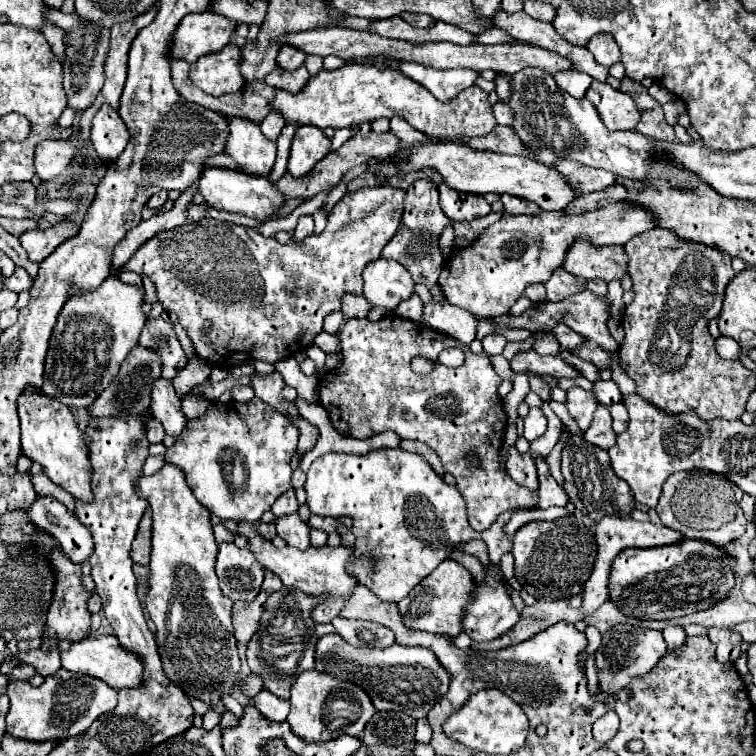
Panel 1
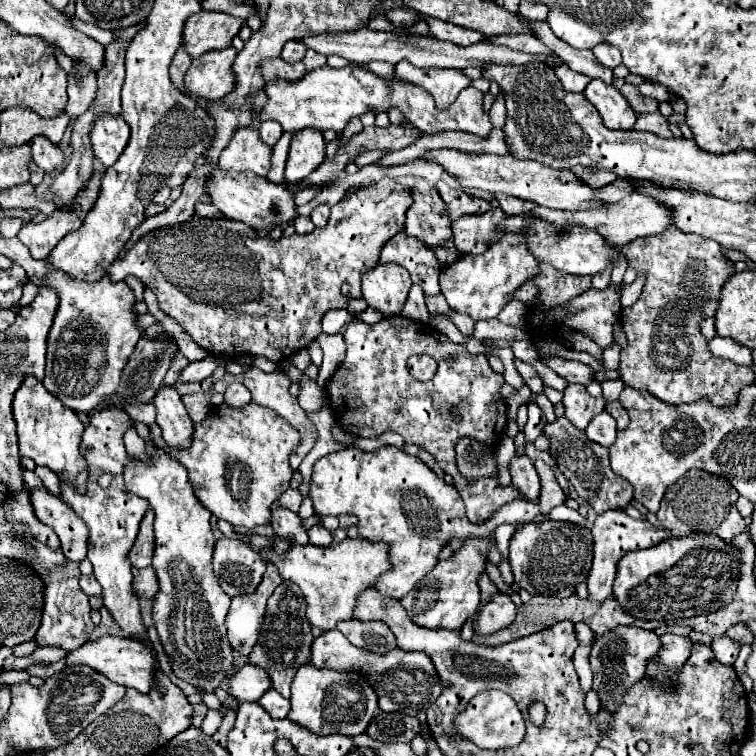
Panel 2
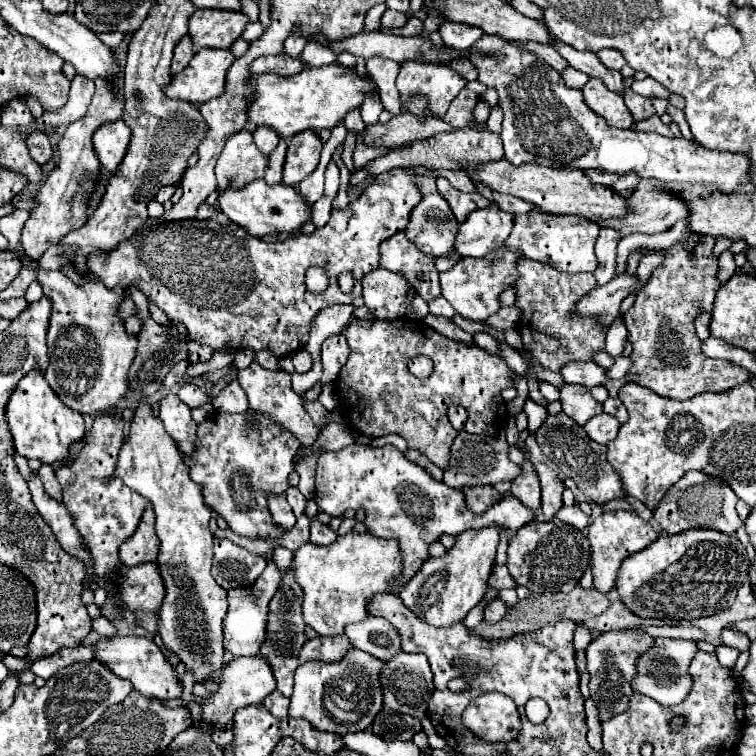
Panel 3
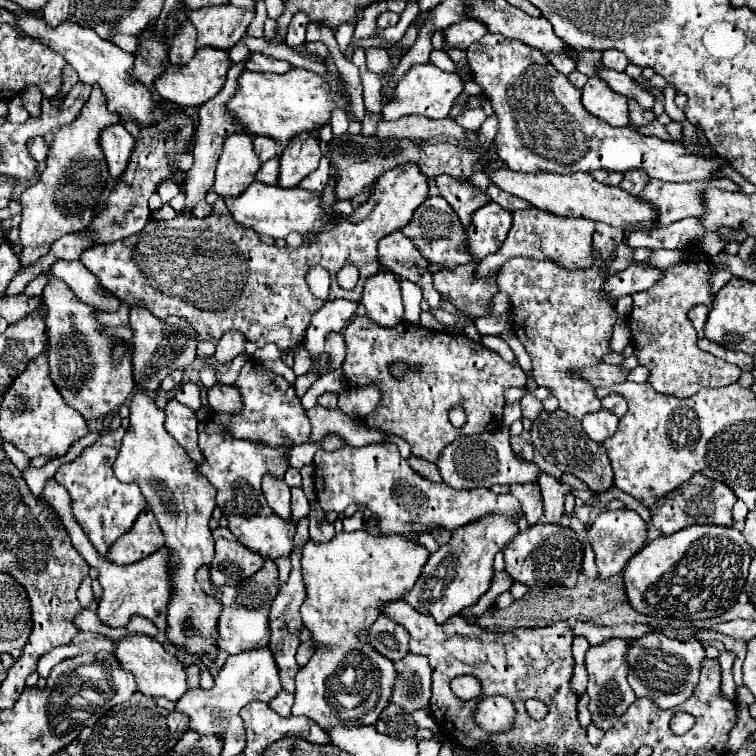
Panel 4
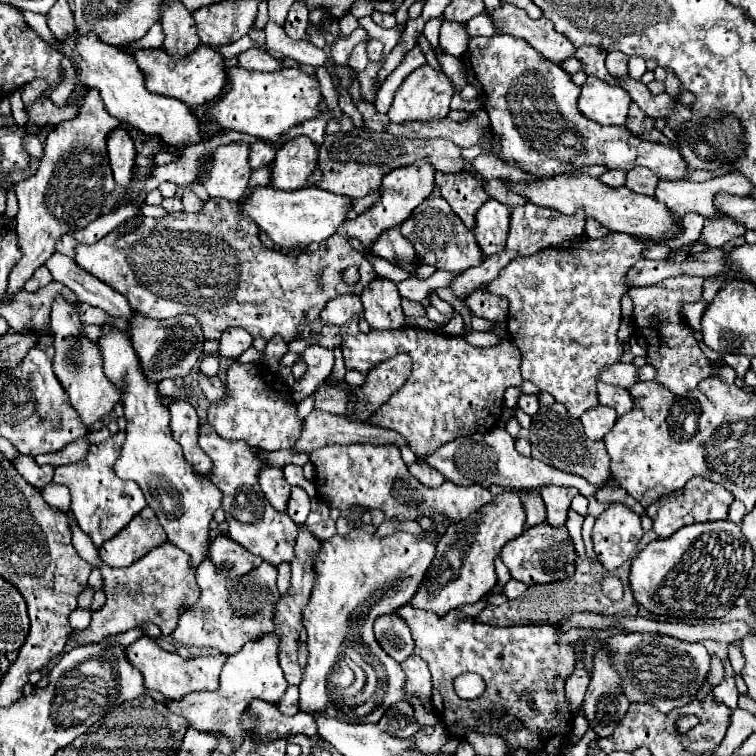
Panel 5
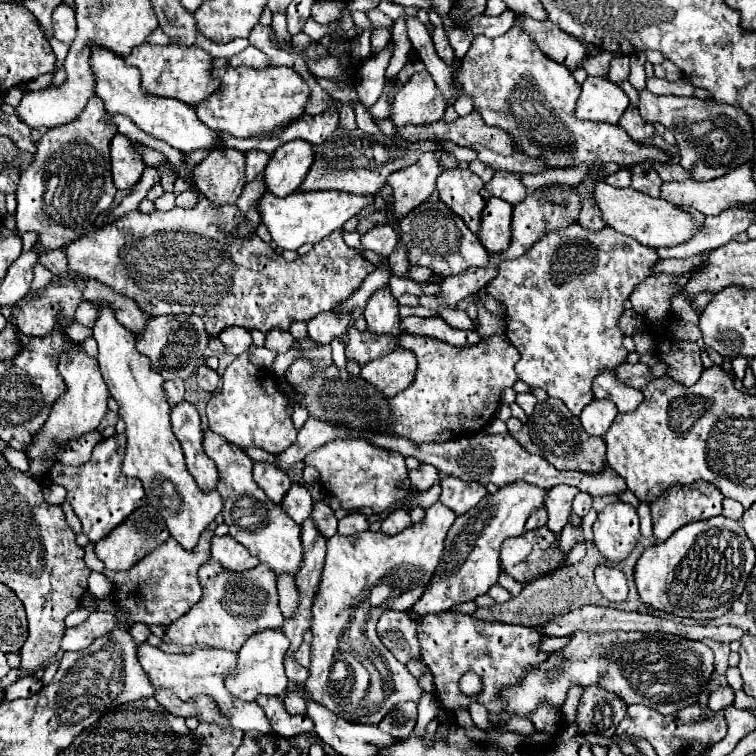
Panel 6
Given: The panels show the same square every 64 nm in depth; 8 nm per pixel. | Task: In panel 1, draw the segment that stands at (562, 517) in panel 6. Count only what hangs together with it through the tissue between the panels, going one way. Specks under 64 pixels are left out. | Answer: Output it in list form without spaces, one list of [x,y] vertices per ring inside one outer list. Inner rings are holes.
[[[536,456],[536,468],[538,468],[538,480],[540,480],[540,490],[538,490],[538,508],[550,508],[550,506],[566,506],[568,494],[564,488],[550,476],[548,464],[542,456]]]

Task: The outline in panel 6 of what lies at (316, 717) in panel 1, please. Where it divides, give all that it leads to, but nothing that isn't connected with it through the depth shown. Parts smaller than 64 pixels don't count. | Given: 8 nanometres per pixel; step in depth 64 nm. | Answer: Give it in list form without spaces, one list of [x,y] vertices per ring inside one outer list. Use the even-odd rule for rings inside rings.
[[[434,502],[428,510],[422,522],[412,524],[410,528],[388,536],[384,532],[360,532],[356,536],[332,536],[328,538],[328,552],[326,552],[326,564],[324,572],[314,596],[312,604],[312,624],[310,630],[314,634],[312,638],[312,656],[310,656],[310,678],[306,680],[306,692],[312,700],[324,704],[330,712],[346,718],[348,722],[360,722],[360,724],[378,724],[388,710],[392,710],[396,704],[414,700],[418,702],[422,688],[418,686],[418,680],[408,672],[406,664],[398,662],[388,648],[380,642],[376,634],[376,620],[384,612],[384,608],[394,610],[410,610],[416,600],[424,594],[424,588],[428,588],[428,580],[436,574],[436,568],[440,564],[440,556],[444,554],[444,536],[448,534],[448,528],[454,524],[456,514],[446,508],[442,502]],[[376,584],[390,586],[390,596],[380,606],[370,606],[370,590]],[[370,660],[370,670],[364,666],[364,662]]]

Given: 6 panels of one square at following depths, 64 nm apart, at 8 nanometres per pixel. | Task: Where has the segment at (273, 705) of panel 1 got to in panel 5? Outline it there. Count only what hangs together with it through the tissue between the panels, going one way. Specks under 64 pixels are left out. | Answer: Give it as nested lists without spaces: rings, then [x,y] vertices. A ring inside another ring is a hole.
[[[290,686],[286,690],[286,694],[278,700],[278,706],[280,706],[280,712],[286,714],[286,716],[292,716],[296,714],[300,708],[298,708],[298,688],[296,686]]]

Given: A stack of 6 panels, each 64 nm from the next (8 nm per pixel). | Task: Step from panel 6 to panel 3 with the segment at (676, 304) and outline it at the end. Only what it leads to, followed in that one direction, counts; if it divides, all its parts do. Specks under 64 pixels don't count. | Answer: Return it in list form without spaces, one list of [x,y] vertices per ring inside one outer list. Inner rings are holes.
[[[702,312],[696,316],[696,332],[698,332],[698,338],[700,340],[706,340],[710,334],[708,334],[708,324],[710,324],[710,314],[708,312]]]

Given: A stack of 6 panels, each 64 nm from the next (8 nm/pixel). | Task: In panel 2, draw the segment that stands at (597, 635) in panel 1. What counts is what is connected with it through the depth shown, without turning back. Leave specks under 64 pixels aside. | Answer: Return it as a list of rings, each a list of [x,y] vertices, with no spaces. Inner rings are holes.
[[[578,646],[574,652],[573,663],[579,676],[580,686],[585,693],[591,690],[593,673],[589,663],[590,646]]]

